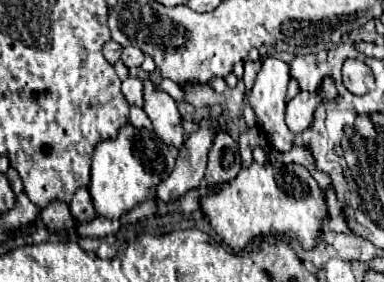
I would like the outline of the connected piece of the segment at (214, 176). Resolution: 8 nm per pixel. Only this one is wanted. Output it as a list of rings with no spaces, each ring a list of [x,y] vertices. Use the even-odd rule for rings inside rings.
[[[219,131],[209,151],[209,165],[205,171],[205,181],[209,185],[223,183],[223,181],[233,179],[239,171],[241,171],[241,157],[239,157],[237,141],[233,141],[229,133]]]

